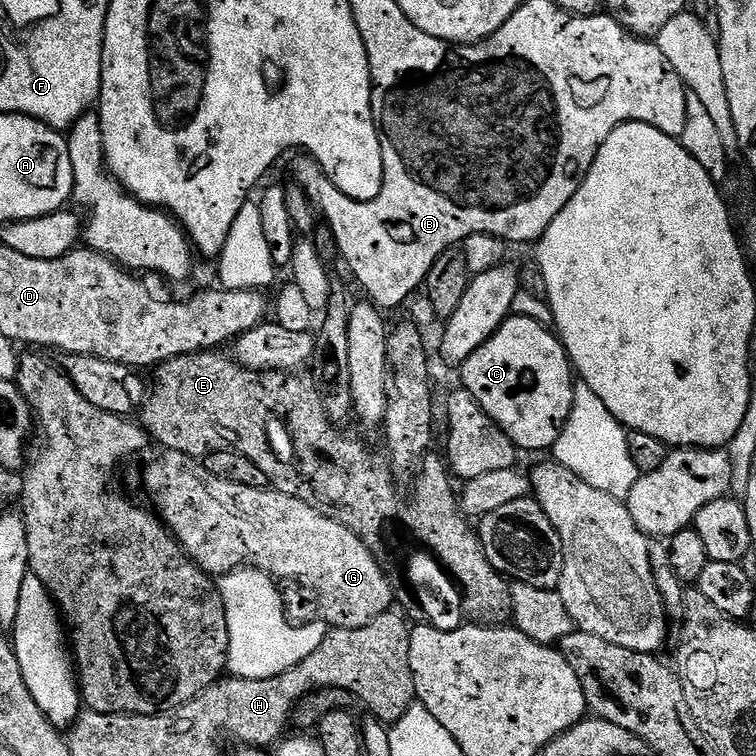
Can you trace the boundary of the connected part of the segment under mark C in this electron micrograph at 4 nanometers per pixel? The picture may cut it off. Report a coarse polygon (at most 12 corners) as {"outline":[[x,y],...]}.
{"outline":[[510,315],[459,383],[521,453],[555,449],[577,381],[549,325]]}

